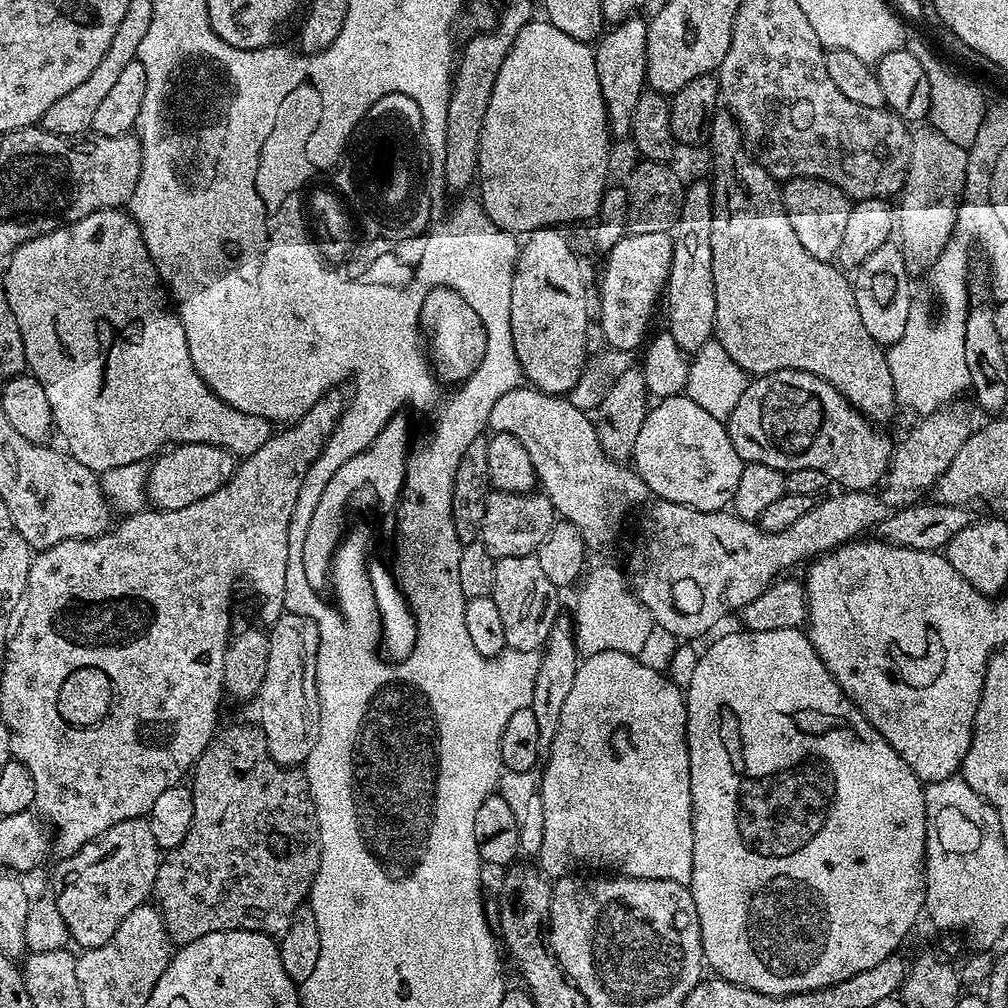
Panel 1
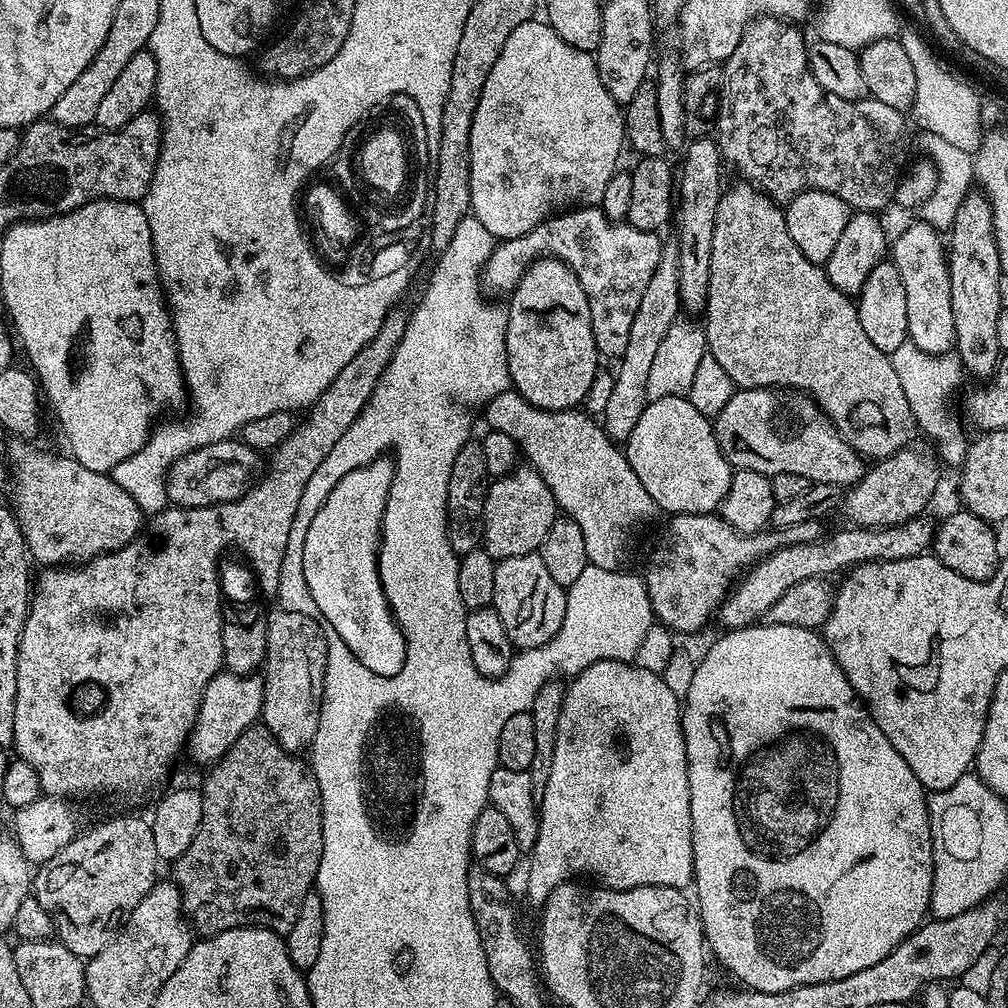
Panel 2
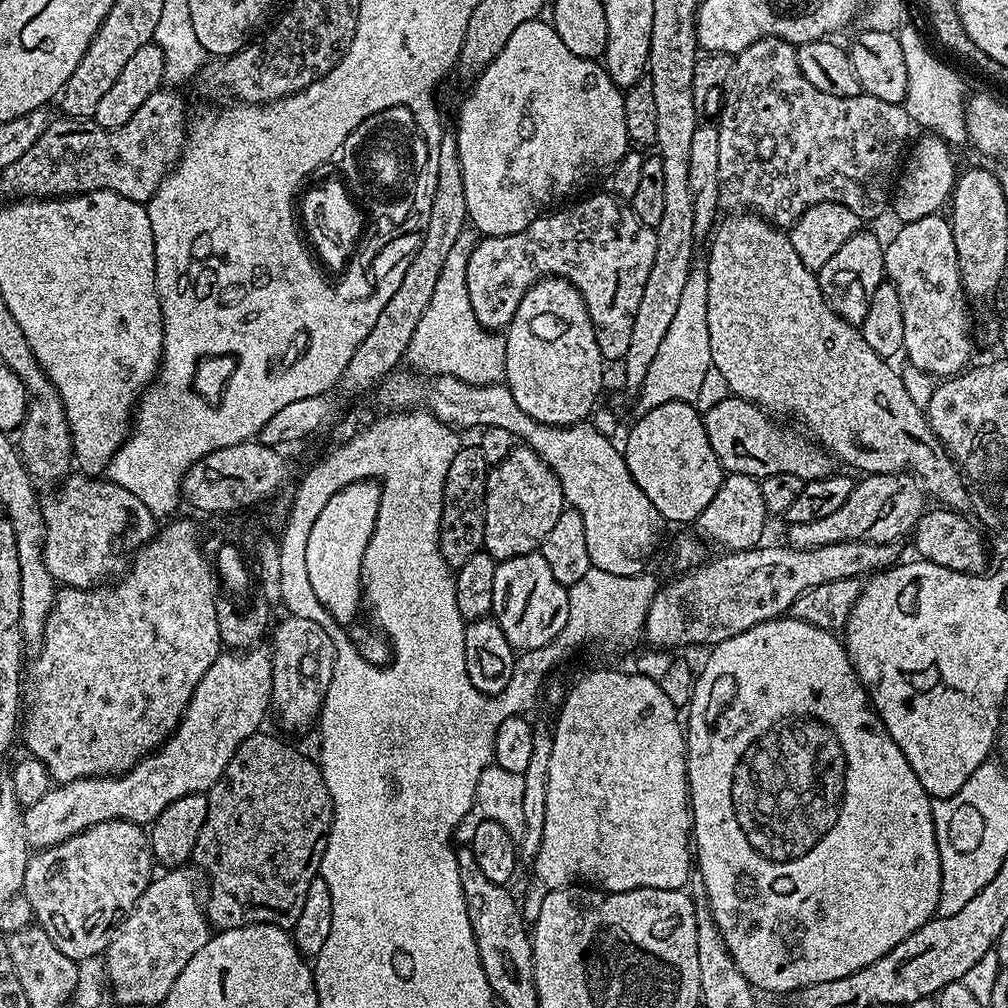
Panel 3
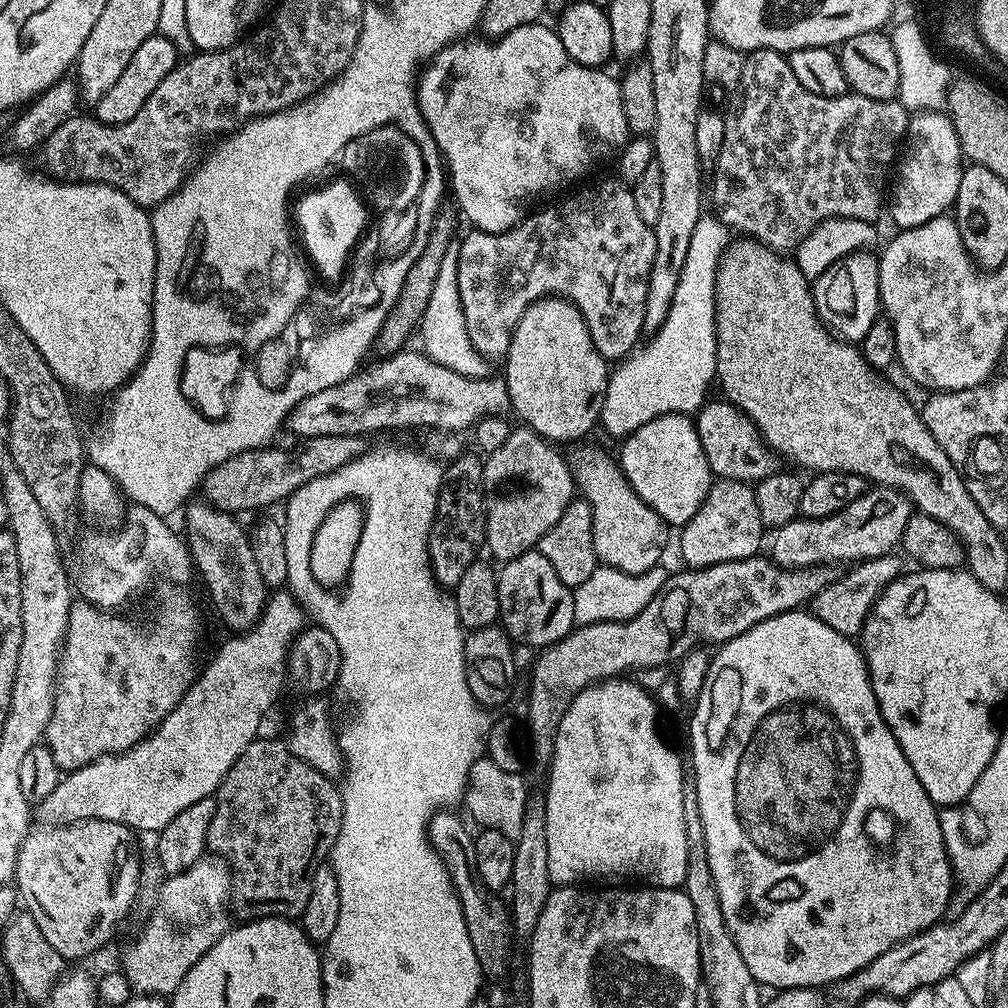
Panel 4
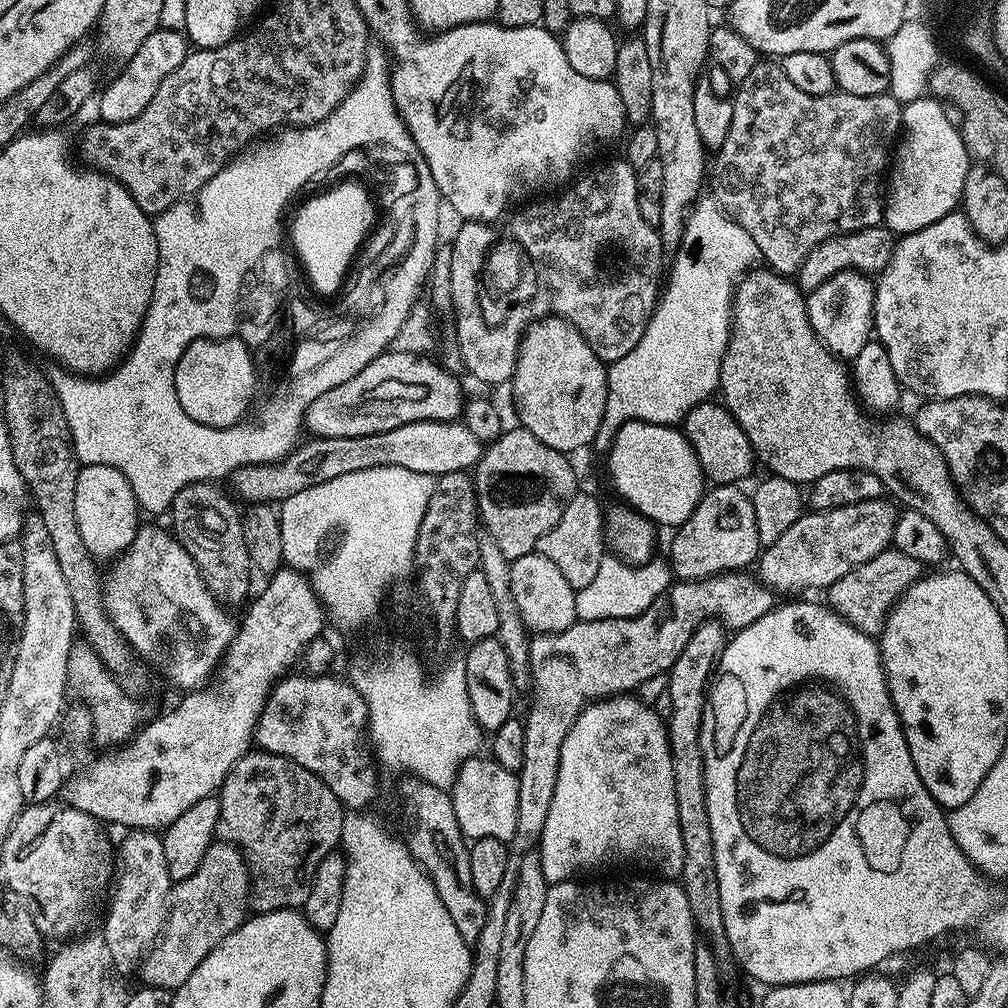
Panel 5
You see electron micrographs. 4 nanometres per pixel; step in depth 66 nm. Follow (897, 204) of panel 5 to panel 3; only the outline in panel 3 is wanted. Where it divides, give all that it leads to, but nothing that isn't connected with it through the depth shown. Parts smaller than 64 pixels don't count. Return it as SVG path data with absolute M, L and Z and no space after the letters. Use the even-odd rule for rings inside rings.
M935 134L921 136L924 137L916 145L915 143L911 145L903 161L902 171L899 173L898 183L890 200L890 212L897 216L897 221L906 224L918 218L937 215L943 209L940 207L943 204L945 207L949 203L958 175L958 167L956 168L955 162L952 161L953 149L945 142L943 136Z

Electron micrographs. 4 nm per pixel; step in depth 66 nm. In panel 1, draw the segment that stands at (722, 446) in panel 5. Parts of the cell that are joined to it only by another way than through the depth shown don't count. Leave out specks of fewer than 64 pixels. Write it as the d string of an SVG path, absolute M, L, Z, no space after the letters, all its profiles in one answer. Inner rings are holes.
M782 370L778 372L771 372L765 376L755 377L749 383L748 389L742 394L742 398L738 398L738 406L734 406L734 410L728 416L726 421L726 427L728 429L728 437L730 442L734 446L734 450L738 454L738 458L743 460L745 464L761 464L762 466L774 466L779 472L789 473L794 470L822 470L822 474L828 476L829 481L833 485L841 484L841 489L850 492L867 492L875 489L876 483L885 479L888 462L892 458L892 449L894 447L893 441L888 441L882 433L879 432L877 425L873 421L869 420L867 416L863 416L862 413L857 412L848 400L845 399L840 392L834 390L832 386L822 378L818 378L812 372L802 372L796 370Z

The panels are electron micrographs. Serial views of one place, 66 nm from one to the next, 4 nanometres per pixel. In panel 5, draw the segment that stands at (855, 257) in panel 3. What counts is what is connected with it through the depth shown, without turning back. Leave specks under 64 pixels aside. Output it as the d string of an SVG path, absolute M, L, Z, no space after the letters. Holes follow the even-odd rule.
M854 271L834 274L834 278L826 278L826 282L822 282L822 286L818 286L812 292L807 293L808 318L814 334L841 360L852 362L855 356L861 353L862 346L873 339L872 307L875 297L876 290L873 281L865 273Z

